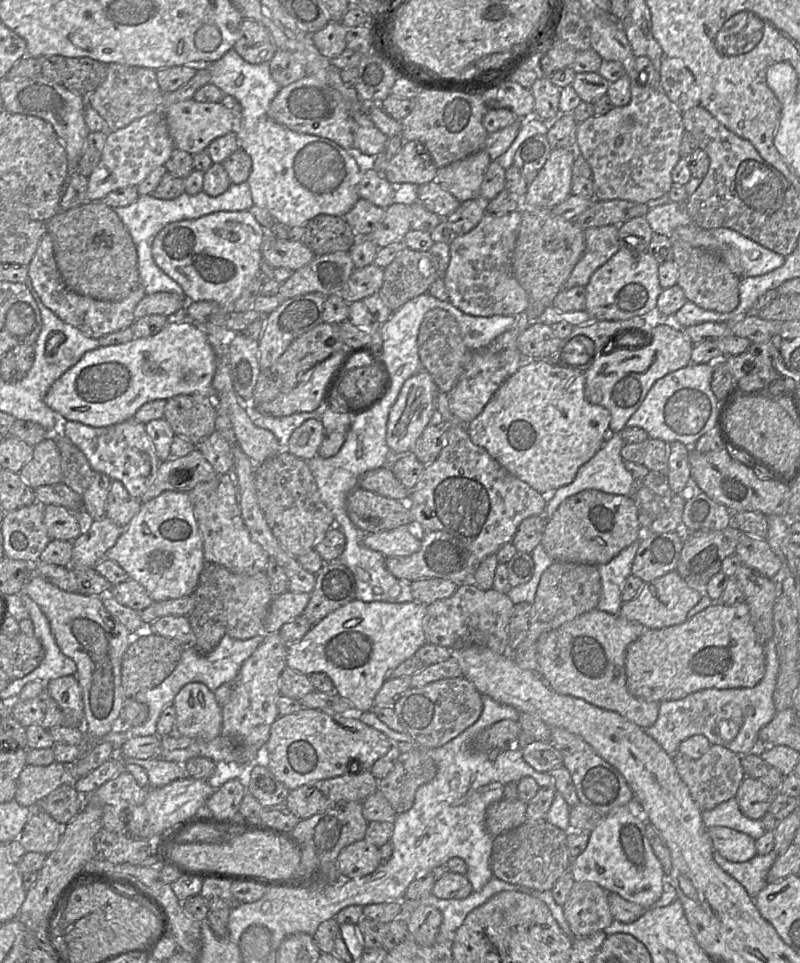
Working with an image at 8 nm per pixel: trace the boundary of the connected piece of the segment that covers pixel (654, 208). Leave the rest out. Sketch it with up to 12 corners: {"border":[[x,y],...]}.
{"border":[[664,194],[646,204],[654,233],[671,237],[692,223],[685,201]]}

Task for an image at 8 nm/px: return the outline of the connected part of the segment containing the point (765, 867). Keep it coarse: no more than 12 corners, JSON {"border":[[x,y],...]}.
{"border":[[713,849],[713,859],[754,900],[767,885],[777,854],[731,862]]}

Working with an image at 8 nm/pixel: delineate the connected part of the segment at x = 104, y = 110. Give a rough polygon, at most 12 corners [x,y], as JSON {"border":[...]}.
{"border":[[117,63],[86,97],[107,131],[162,109],[155,70]]}

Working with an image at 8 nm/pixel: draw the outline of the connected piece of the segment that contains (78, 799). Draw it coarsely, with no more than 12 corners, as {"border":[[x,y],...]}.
{"border":[[62,784],[36,804],[67,824],[83,810],[86,795]]}

